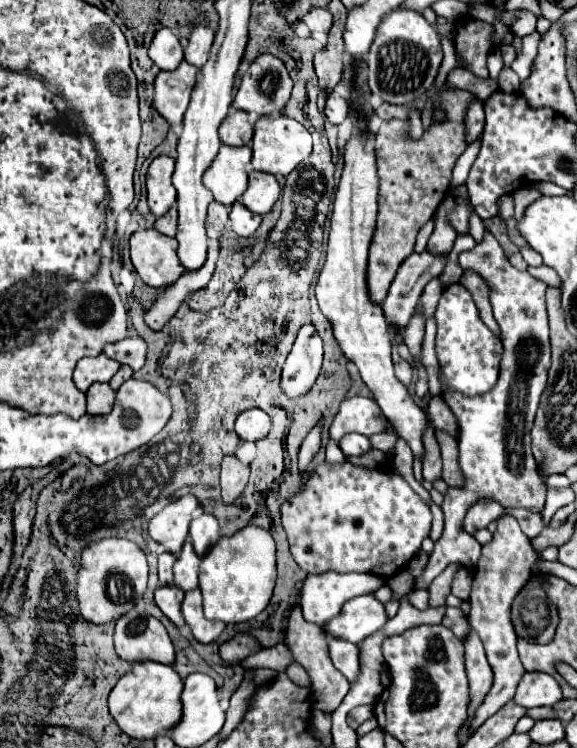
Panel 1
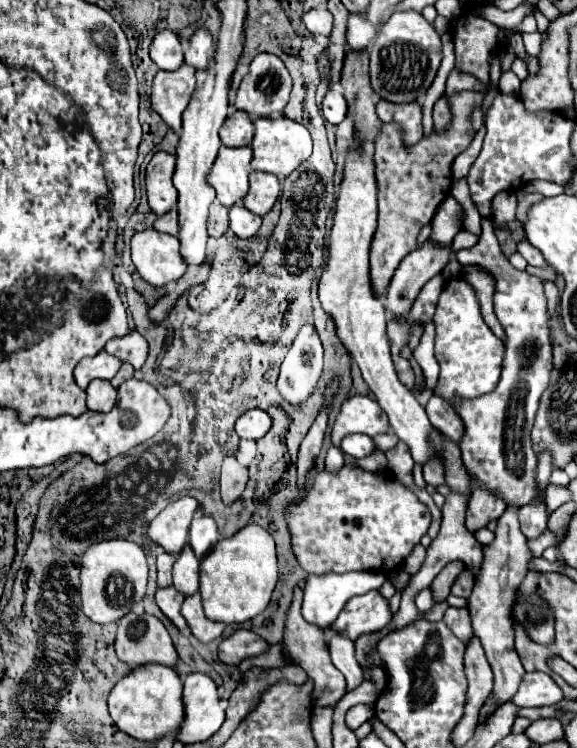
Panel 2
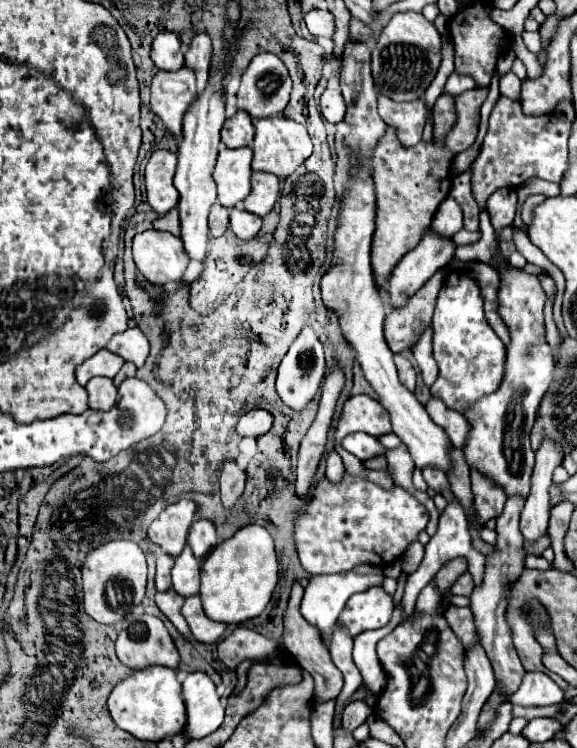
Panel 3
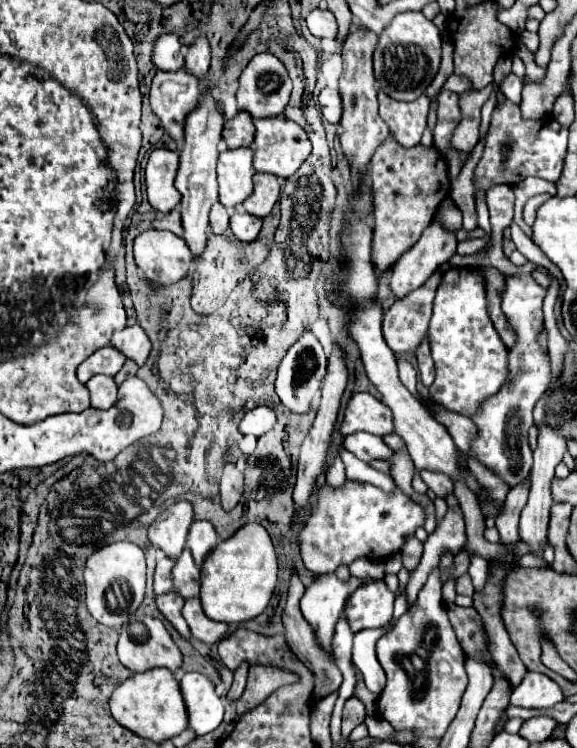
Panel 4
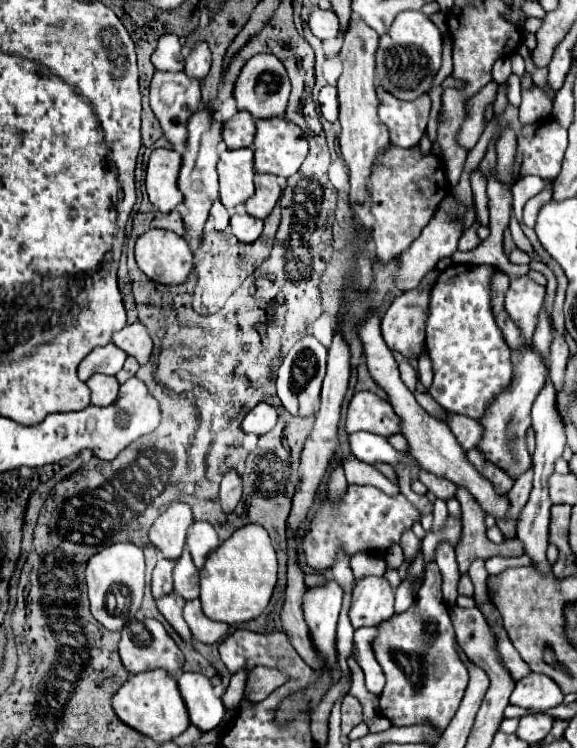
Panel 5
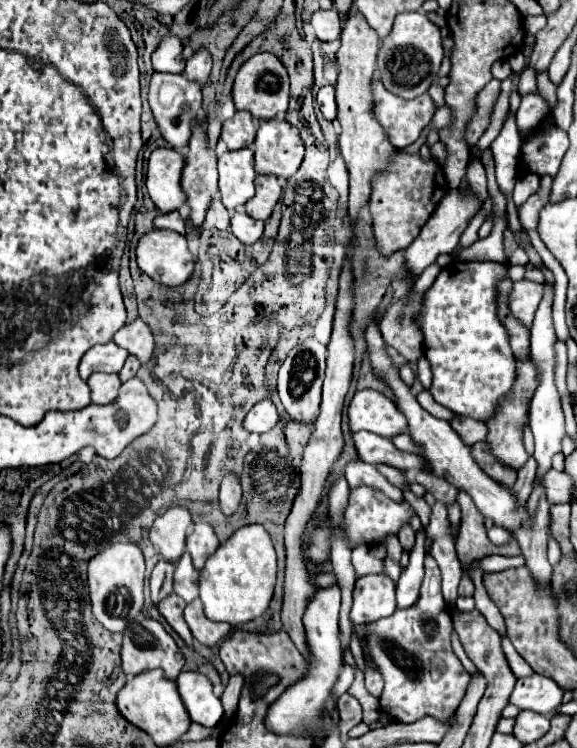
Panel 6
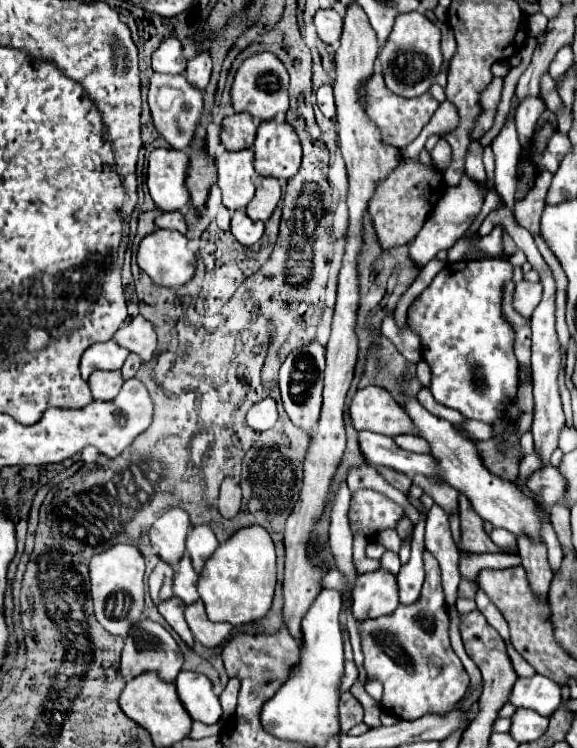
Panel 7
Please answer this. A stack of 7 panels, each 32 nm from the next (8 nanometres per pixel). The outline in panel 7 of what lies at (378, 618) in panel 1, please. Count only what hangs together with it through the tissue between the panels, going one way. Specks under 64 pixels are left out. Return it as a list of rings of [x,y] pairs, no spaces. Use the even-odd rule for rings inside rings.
[[[384,568],[364,572],[354,582],[352,600],[352,612],[358,620],[384,616],[398,606],[398,580]]]

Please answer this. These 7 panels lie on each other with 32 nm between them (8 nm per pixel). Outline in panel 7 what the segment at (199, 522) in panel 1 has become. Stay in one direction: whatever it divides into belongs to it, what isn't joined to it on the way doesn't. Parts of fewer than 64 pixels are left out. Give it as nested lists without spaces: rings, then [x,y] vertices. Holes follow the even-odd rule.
[[[194,526],[192,534],[186,540],[186,552],[192,558],[192,566],[196,572],[202,570],[204,562],[212,556],[212,552],[218,548],[218,540],[214,532],[208,526]]]

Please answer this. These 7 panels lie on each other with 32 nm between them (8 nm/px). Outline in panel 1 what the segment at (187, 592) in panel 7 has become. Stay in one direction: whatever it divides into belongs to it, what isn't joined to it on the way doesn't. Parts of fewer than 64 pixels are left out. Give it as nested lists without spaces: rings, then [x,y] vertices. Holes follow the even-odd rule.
[[[190,540],[182,546],[178,560],[174,564],[174,586],[178,586],[182,592],[192,592],[198,588],[198,564],[200,558],[196,552],[192,552]]]

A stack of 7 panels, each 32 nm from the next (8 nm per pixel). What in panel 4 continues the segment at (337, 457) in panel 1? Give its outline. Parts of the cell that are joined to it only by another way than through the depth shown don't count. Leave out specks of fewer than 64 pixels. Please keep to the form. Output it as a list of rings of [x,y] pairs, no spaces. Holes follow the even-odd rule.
[[[332,458],[330,462],[328,462],[328,470],[326,470],[326,482],[330,484],[330,488],[342,488],[344,486],[344,480],[346,480],[346,476],[344,476],[344,464],[342,464],[342,460],[340,458]]]

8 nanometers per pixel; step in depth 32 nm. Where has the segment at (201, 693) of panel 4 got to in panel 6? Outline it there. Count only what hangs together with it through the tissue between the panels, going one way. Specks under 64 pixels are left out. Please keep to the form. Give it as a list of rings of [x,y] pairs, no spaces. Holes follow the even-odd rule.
[[[180,672],[178,692],[182,702],[192,718],[202,726],[216,726],[222,720],[222,704],[220,698],[212,692],[212,682],[198,672]]]

